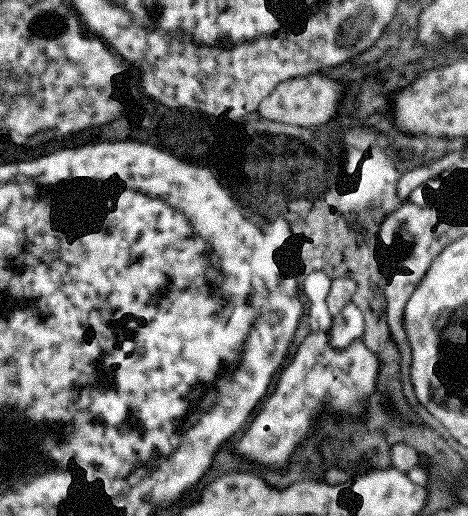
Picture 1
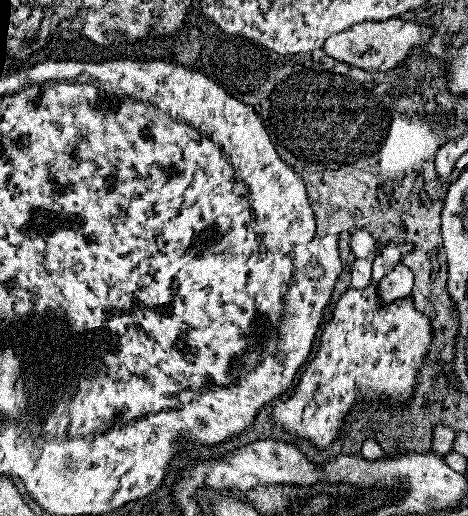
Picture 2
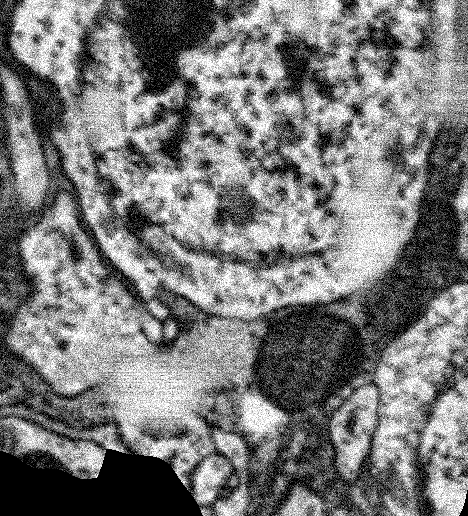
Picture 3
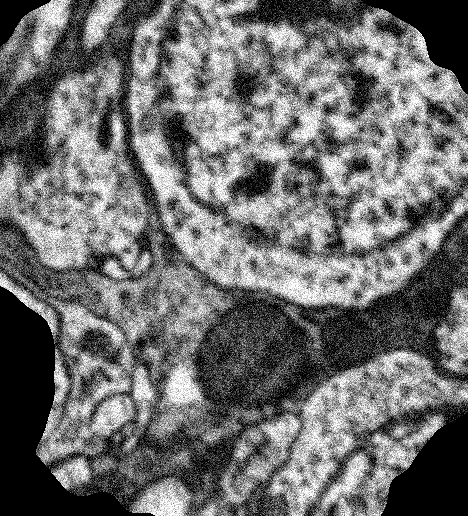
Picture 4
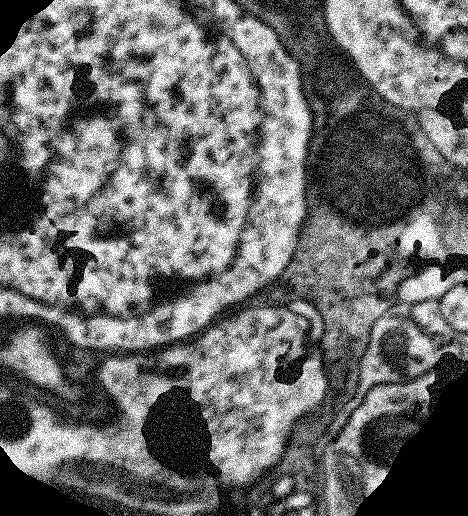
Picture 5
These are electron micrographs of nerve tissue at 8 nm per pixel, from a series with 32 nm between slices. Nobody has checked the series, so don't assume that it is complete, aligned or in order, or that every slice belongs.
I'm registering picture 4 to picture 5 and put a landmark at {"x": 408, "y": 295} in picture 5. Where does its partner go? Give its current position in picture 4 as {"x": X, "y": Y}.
{"x": 136, "y": 367}

